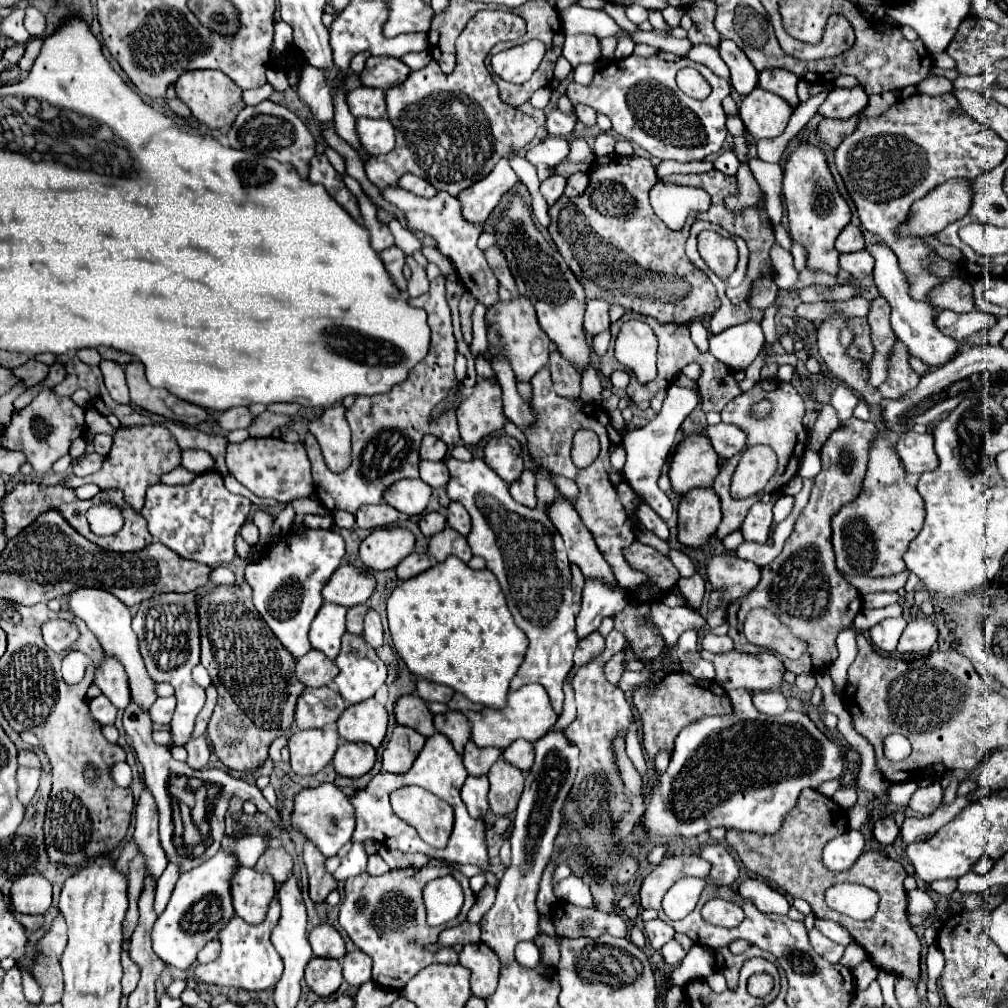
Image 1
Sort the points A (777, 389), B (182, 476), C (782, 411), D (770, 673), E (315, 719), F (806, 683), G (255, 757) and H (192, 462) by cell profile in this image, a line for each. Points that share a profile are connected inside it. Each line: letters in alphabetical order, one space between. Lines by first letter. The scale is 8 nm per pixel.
A C
B
D
E
F
G
H

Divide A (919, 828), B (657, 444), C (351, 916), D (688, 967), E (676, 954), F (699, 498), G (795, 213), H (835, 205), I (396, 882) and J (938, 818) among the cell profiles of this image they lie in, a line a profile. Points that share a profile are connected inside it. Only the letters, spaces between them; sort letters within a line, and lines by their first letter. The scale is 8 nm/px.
A J
B
C I
D
E
F
G H

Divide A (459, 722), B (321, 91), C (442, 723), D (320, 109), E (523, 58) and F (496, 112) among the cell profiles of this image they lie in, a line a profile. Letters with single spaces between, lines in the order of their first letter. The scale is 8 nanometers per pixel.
A C
B D
E
F

